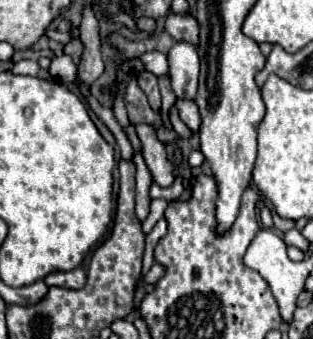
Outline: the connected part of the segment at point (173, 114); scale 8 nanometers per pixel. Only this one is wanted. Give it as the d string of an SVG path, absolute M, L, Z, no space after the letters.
M170 108L170 122L172 122L172 126L174 126L174 130L178 132L178 136L180 138L190 138L194 132L180 120L180 116L178 116L178 110L176 108Z

